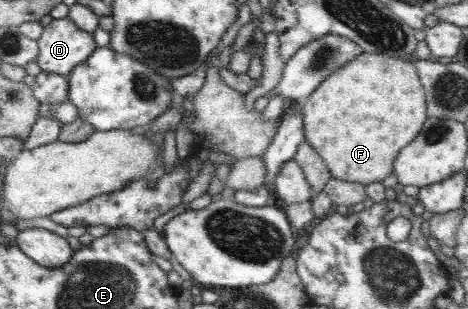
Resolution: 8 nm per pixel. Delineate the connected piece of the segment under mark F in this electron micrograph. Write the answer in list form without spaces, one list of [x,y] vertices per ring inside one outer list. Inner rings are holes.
[[[364,52],[324,78],[318,88],[302,101],[301,113],[305,141],[318,152],[331,175],[338,180],[365,185],[382,182],[393,173],[396,155],[418,136],[429,117],[425,90],[413,62]]]

